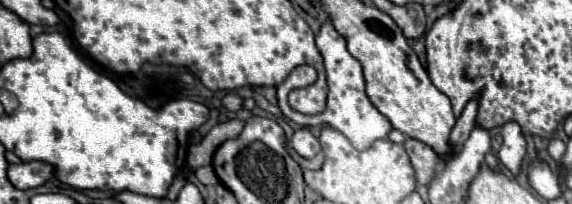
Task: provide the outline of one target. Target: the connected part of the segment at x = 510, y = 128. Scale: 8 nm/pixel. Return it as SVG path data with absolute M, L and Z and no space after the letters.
M505 123L493 129L493 133L499 133L503 137L503 145L499 149L499 161L517 177L527 149L527 141L519 123Z

